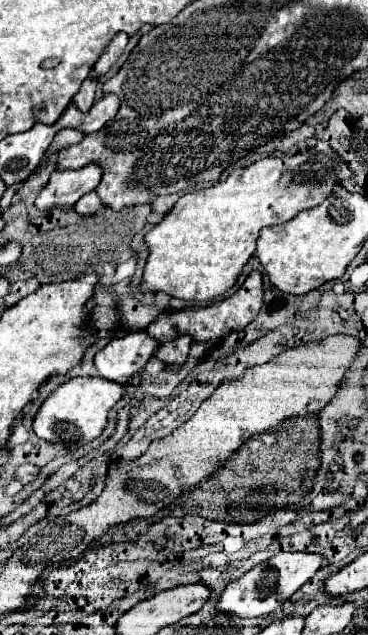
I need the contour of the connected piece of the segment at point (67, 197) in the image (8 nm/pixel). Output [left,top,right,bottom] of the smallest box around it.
[37,164,103,210]

